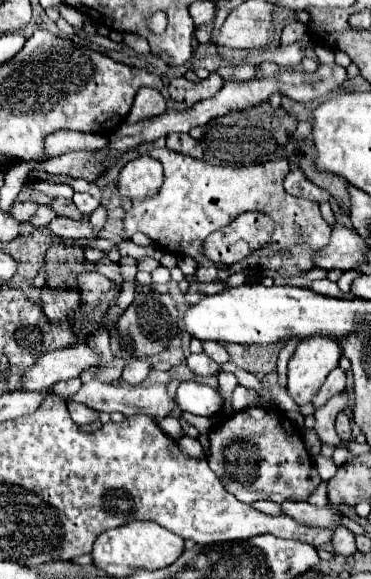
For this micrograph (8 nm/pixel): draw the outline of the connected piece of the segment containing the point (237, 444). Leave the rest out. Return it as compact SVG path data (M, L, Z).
M248 406L234 412L220 428L208 434L210 448L206 460L222 486L242 502L254 500L308 500L322 482L314 462L304 448L298 428L278 408Z

